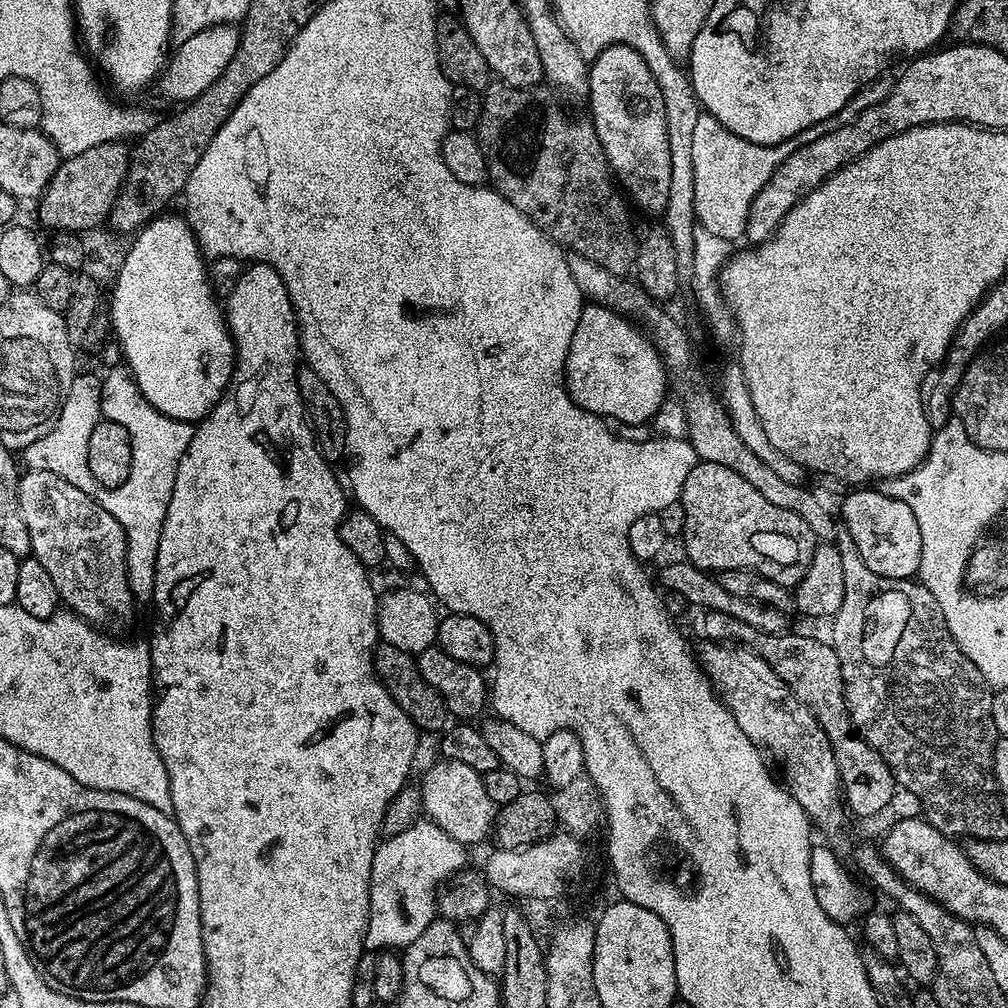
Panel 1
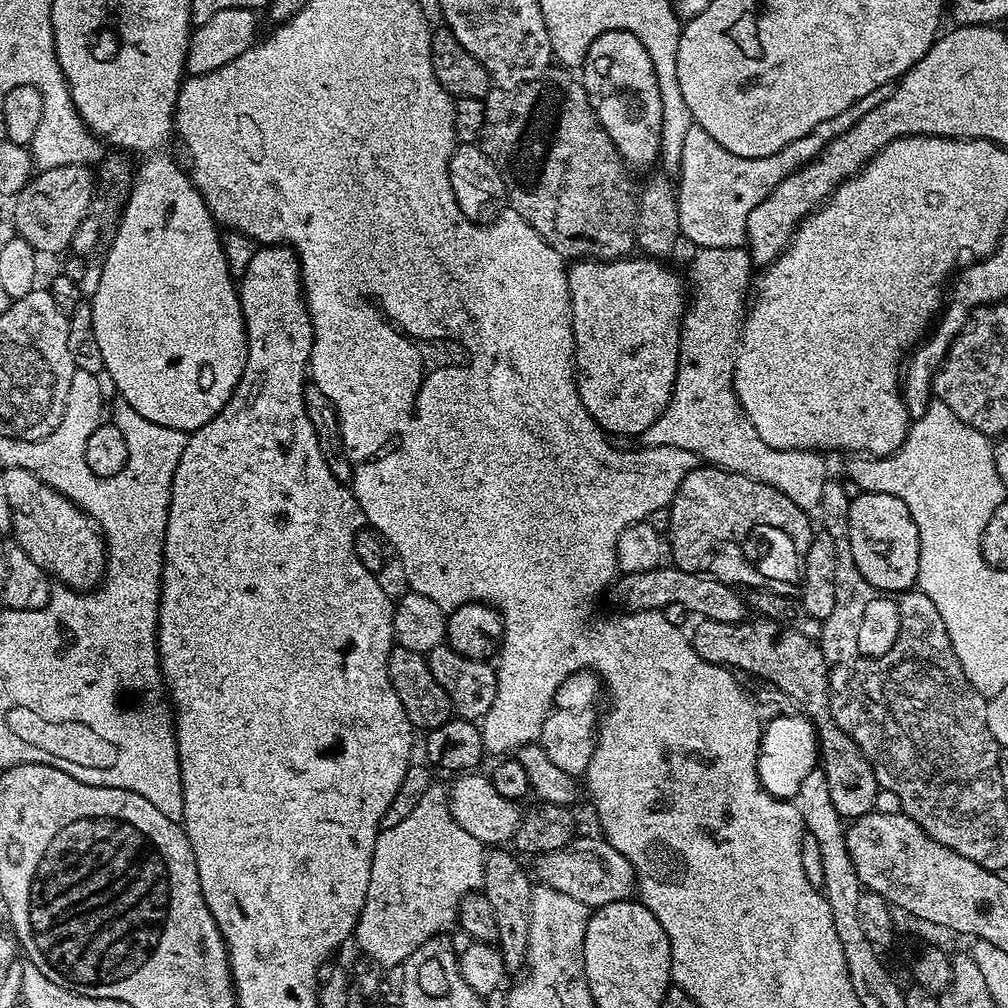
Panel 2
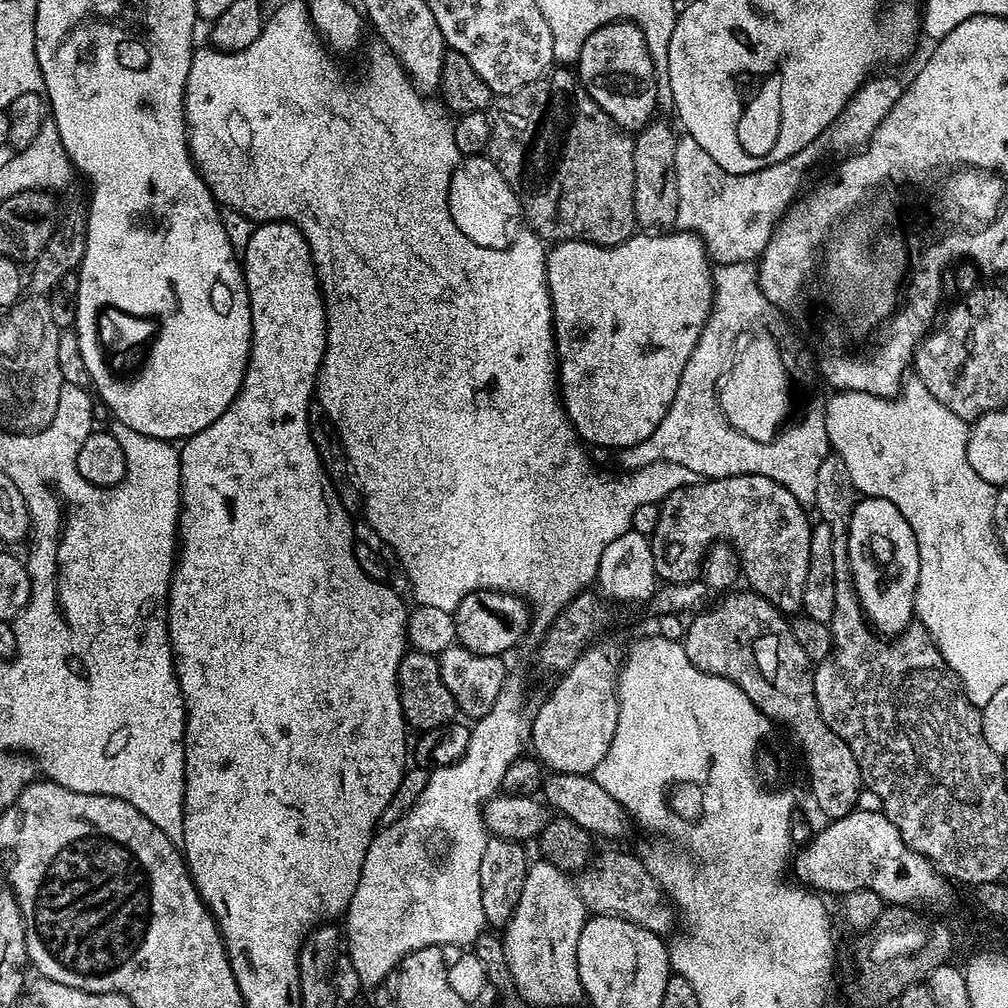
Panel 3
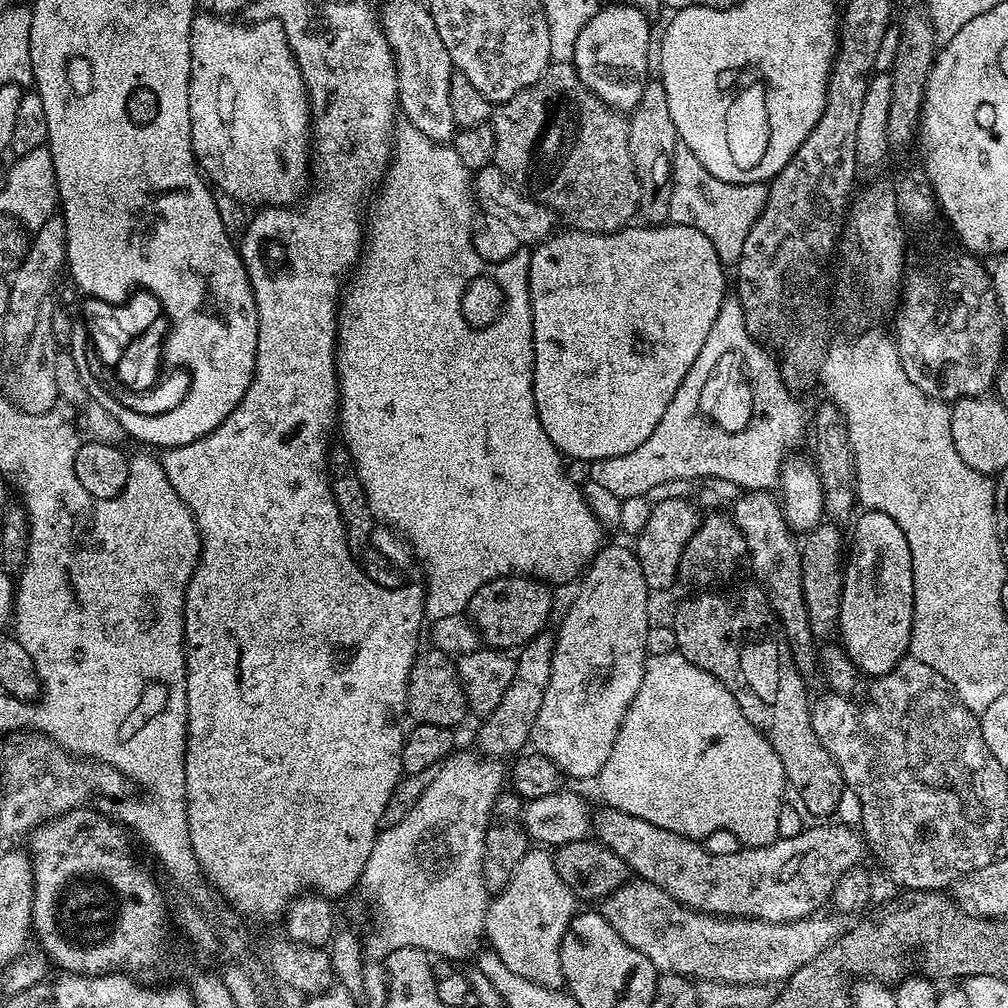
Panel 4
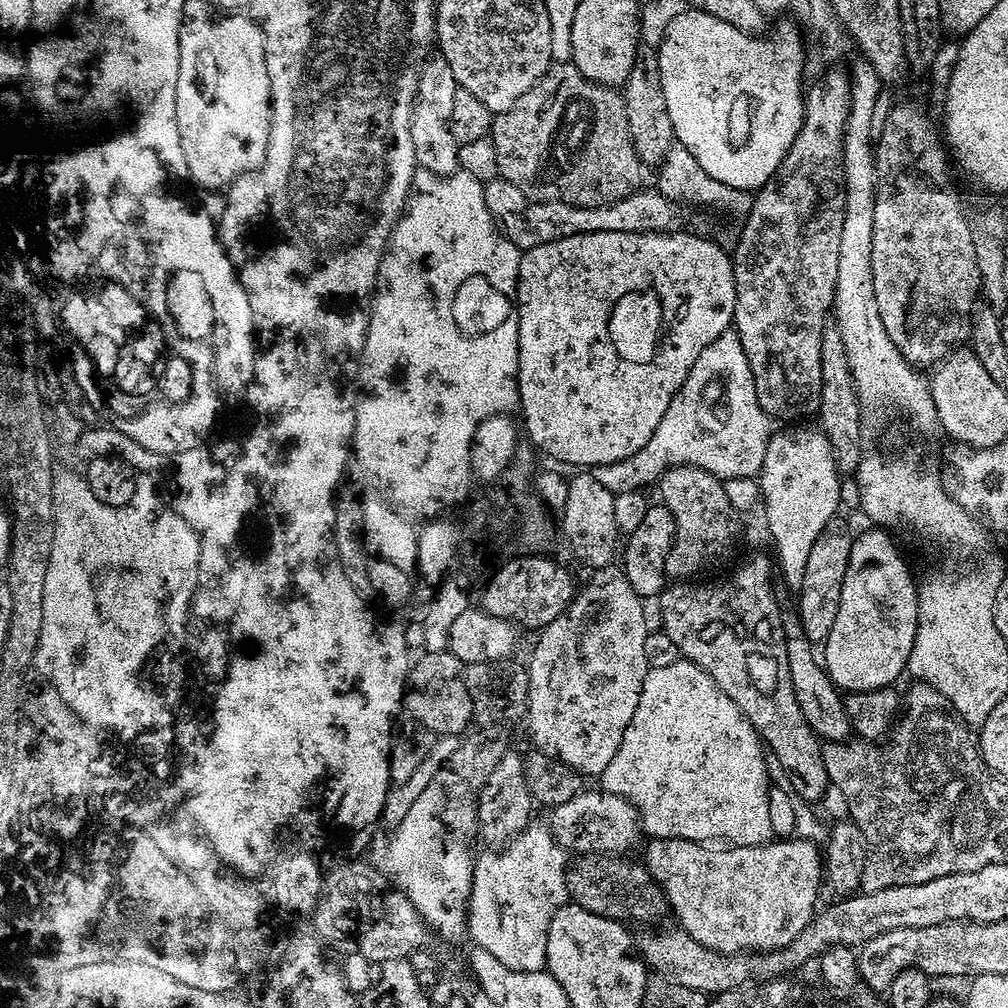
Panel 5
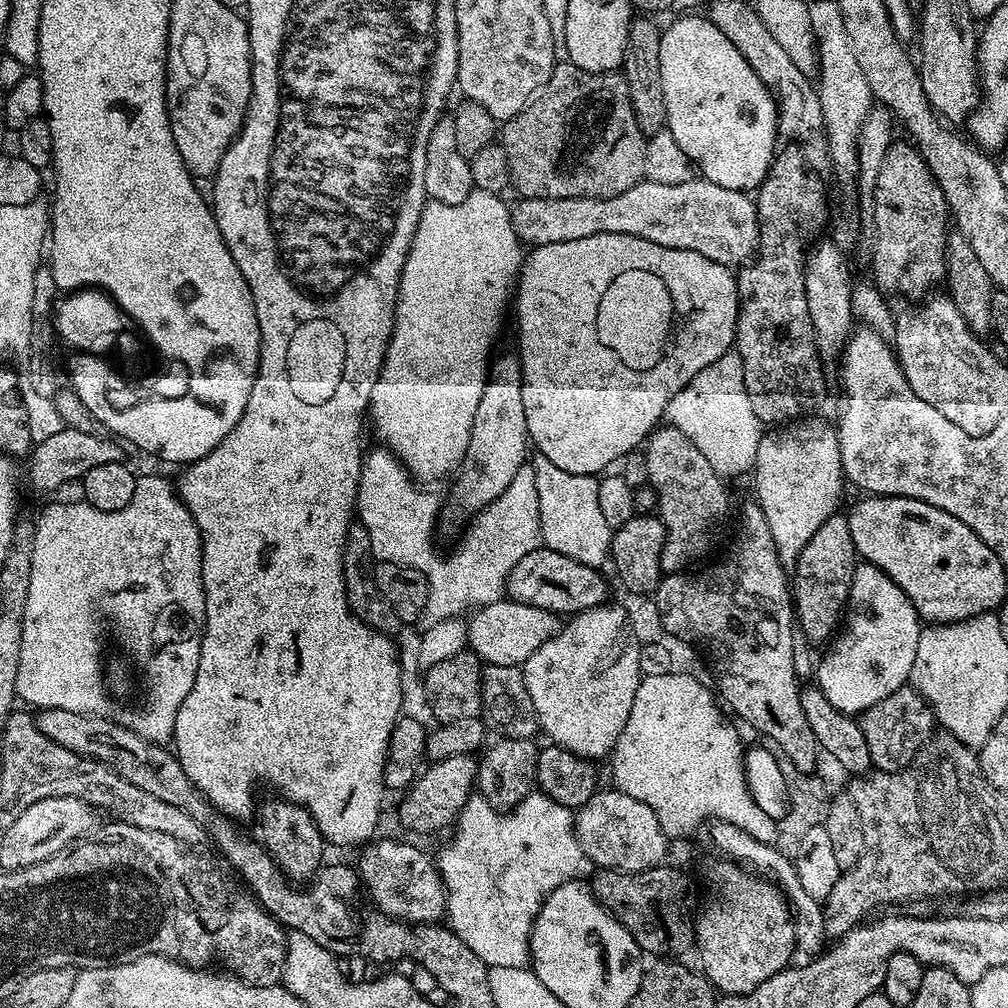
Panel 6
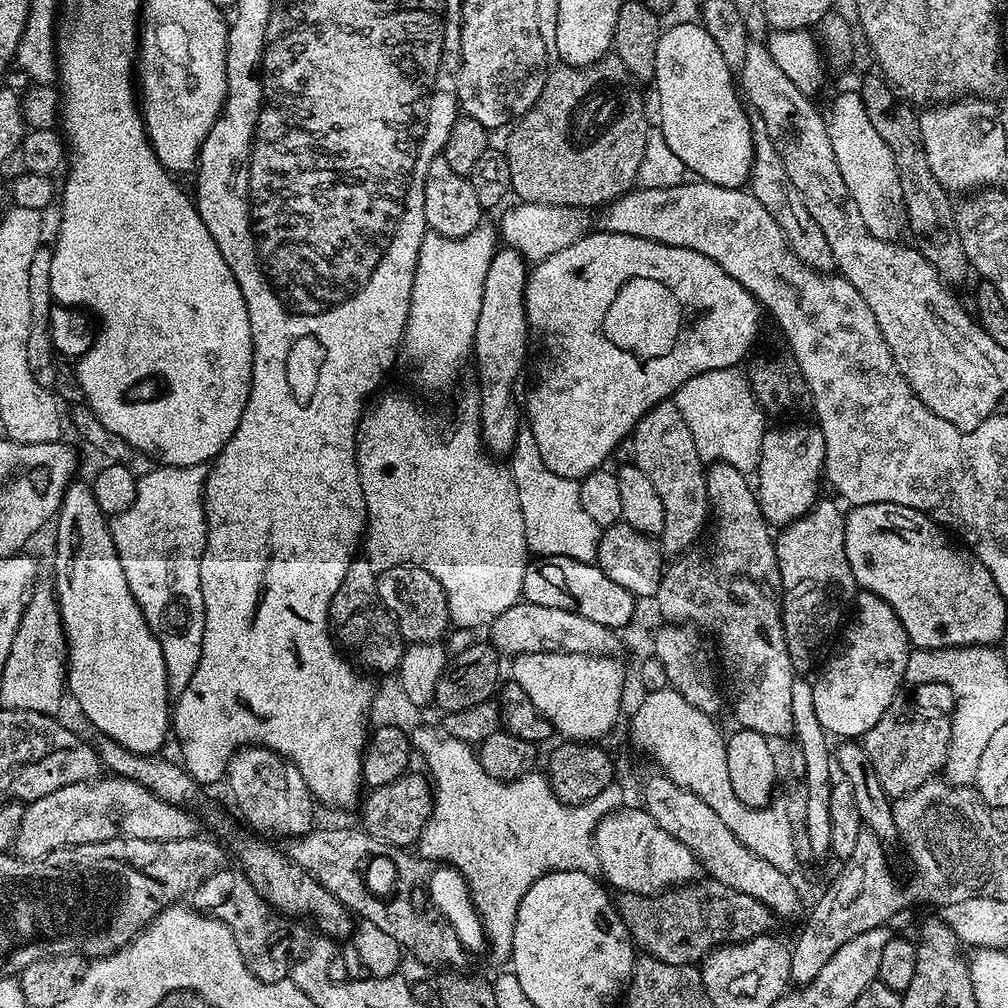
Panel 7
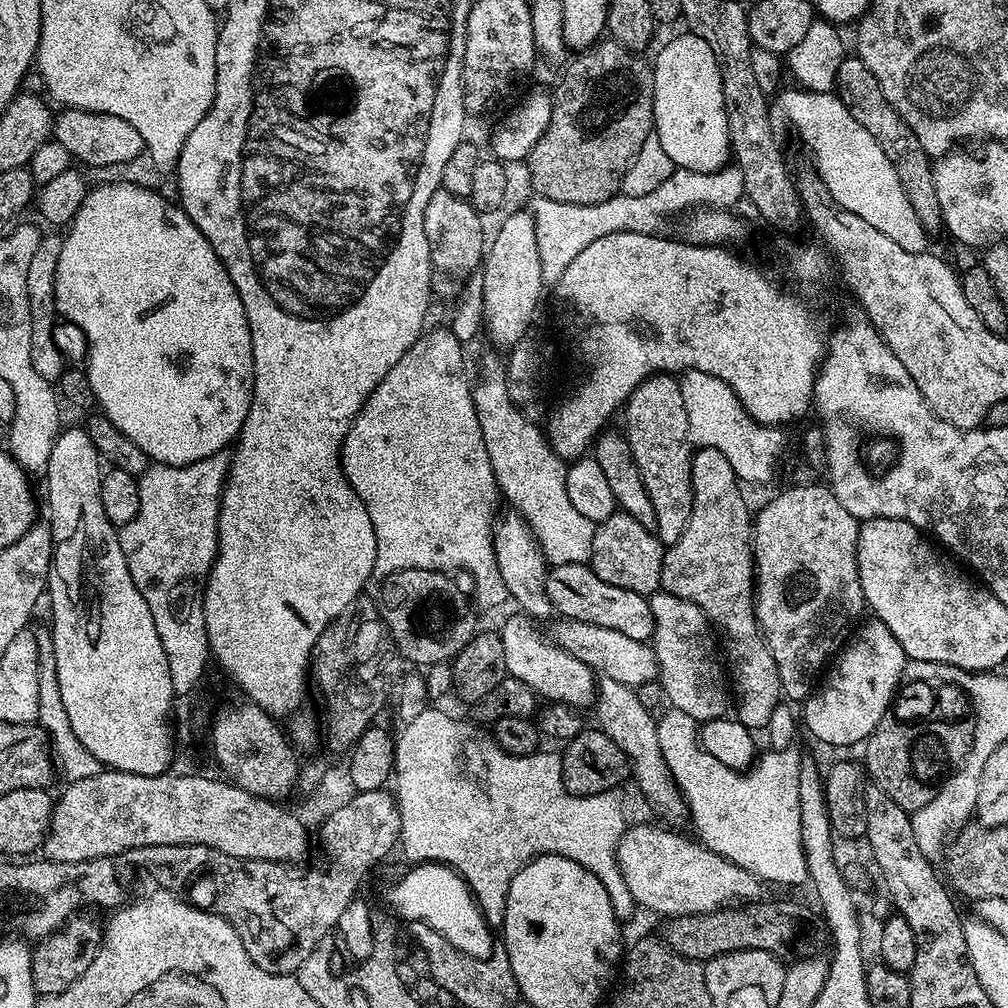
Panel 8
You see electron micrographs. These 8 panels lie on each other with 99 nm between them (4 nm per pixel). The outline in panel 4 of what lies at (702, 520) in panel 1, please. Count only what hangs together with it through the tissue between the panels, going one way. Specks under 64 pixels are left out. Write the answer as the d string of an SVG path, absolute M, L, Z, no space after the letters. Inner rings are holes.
M771 491L749 492L736 497L731 505L730 515L745 536L750 566L756 571L755 579L768 596L768 603L780 620L780 629L788 639L788 649L794 666L801 676L808 678L818 668L818 640L810 630L810 617L806 615L806 598L802 594L802 558L798 536L787 518L781 501ZM666 498L657 500L650 510L650 518L646 527L635 537L634 551L642 566L642 576L646 578L646 586L653 592L660 592L672 583L677 583L679 560L682 558L684 547L696 532L701 523L701 513L696 513L693 501L688 498Z

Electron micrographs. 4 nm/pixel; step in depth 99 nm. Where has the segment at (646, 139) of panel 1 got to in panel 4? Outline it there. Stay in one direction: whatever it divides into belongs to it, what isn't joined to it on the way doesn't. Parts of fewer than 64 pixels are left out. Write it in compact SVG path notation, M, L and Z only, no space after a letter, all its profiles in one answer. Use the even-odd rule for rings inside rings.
M630 2L624 4L605 3L582 26L582 34L578 34L578 42L574 42L574 58L571 64L576 67L581 82L591 90L602 102L617 110L631 110L638 106L638 98L642 98L642 90L648 85L648 47L653 47L652 28L648 25L649 13L636 8Z

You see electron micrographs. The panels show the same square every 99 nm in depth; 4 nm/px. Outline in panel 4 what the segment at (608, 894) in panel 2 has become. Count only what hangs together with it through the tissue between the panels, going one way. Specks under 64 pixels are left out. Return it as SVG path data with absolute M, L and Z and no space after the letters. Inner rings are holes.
M630 878L622 886L618 886L618 890L614 890L610 895L599 901L598 911L605 920L610 922L610 926L624 939L630 946L634 946L642 954L646 954L646 958L650 958L650 962L656 968L657 973L663 974L673 972L679 976L686 976L696 982L719 982L721 984L743 984L745 986L761 986L760 984L770 984L774 980L783 982L792 976L802 966L806 966L806 962L810 962L814 958L818 958L818 954L822 954L822 950L826 950L826 946L834 943L842 933L842 926L835 920L837 917L824 916L825 914L813 914L807 920L792 920L789 924L772 924L769 920L749 920L747 918L721 918L719 916L710 916L702 912L694 912L687 908L684 904L680 904L673 896L666 894L666 890L662 890L658 886L654 886L649 880L639 878Z

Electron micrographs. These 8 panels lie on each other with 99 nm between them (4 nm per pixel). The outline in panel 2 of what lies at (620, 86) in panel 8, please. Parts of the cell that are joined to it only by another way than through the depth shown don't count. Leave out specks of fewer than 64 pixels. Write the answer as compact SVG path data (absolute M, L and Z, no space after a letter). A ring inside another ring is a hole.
M552 70L547 73L546 78L531 80L517 88L493 87L483 99L486 122L482 126L482 134L478 143L490 158L490 162L494 162L494 166L502 178L506 200L508 196L509 202L512 203L510 205L511 211L522 217L550 247L556 248L560 256L565 258L591 258L594 260L618 260L627 257L636 248L638 188L637 185L632 185L633 173L628 165L624 163L624 159L618 154L614 142L610 142L610 134L606 134L606 130L602 130L583 83L577 77L575 80L572 76L575 75L568 70Z

